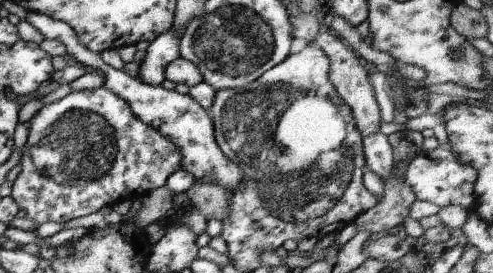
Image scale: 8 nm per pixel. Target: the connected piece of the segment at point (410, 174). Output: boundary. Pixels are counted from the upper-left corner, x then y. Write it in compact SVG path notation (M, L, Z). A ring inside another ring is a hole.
M446 145L437 146L429 153L417 154L405 169L404 182L413 190L415 199L435 203L440 208L459 205L466 211L473 201L473 185L476 173L469 165L457 163L458 159L449 152Z

